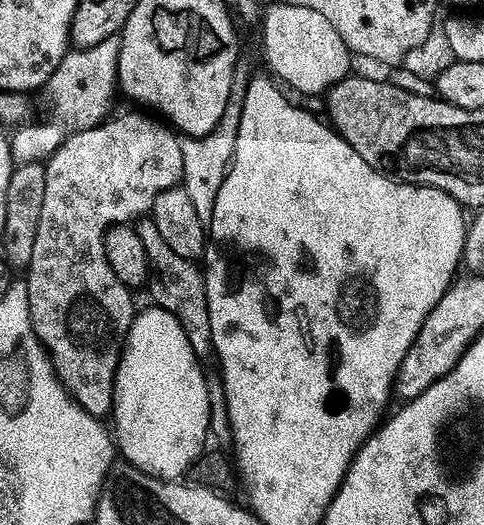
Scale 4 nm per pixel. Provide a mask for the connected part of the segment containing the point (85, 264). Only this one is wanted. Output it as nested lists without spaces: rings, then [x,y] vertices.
[[[116,115],[104,120],[96,127],[85,131],[71,132],[58,145],[58,149],[44,163],[46,173],[46,193],[42,193],[42,217],[38,217],[38,233],[34,237],[34,253],[30,257],[26,268],[26,282],[28,284],[28,304],[30,305],[30,321],[36,331],[36,335],[44,344],[45,351],[52,356],[52,366],[56,369],[56,375],[60,382],[72,394],[73,399],[82,409],[86,409],[92,415],[104,417],[112,409],[112,390],[116,384],[116,370],[120,364],[120,353],[124,349],[124,338],[134,318],[132,311],[133,292],[118,277],[114,277],[114,269],[110,269],[110,261],[106,261],[104,252],[104,232],[110,227],[117,225],[128,225],[139,220],[142,213],[151,212],[154,201],[166,189],[177,186],[183,180],[184,166],[182,165],[182,149],[177,132],[171,126],[165,125],[159,118],[148,115]]]

